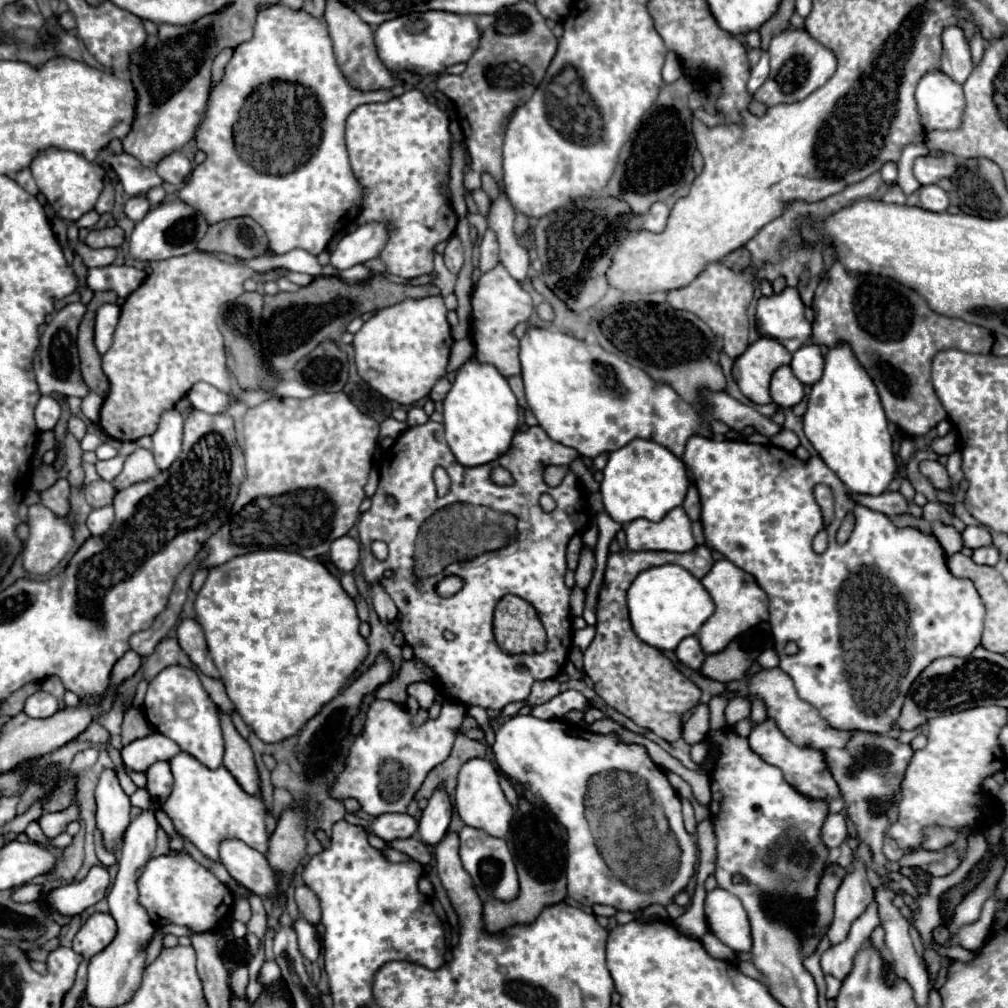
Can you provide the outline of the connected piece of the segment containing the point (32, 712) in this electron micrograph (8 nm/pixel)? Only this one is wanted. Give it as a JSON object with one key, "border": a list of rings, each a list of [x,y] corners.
{"border":[[[39,690],[25,700],[23,712],[31,718],[49,718],[57,712],[57,700],[49,692]]]}

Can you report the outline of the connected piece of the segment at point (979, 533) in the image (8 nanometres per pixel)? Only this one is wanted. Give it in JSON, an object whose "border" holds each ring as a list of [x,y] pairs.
{"border":[[[967,526],[961,536],[963,536],[965,546],[969,546],[973,550],[981,548],[981,546],[991,546],[993,544],[991,542],[991,534],[989,534],[989,530],[985,526]]]}

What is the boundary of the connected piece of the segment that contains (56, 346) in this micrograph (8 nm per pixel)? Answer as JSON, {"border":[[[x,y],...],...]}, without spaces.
{"border":[[[81,302],[67,304],[65,308],[61,308],[55,314],[55,318],[47,324],[47,328],[41,336],[41,344],[39,344],[39,348],[35,352],[35,360],[33,360],[33,370],[35,370],[37,384],[39,384],[39,390],[43,396],[57,392],[63,396],[85,398],[89,394],[89,388],[83,382],[81,372],[79,372],[79,356],[77,356],[77,344],[75,344],[77,328],[79,328],[83,314],[85,314],[85,304],[81,304]]]}

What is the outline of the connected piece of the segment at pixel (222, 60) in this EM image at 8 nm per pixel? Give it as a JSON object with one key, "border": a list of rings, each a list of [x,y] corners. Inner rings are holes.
{"border":[[[225,48],[225,50],[221,50],[221,52],[215,56],[215,60],[213,60],[213,82],[211,82],[211,86],[215,86],[215,84],[221,80],[223,70],[225,70],[225,66],[227,66],[231,54],[233,54],[233,50],[231,50],[231,48]]]}

